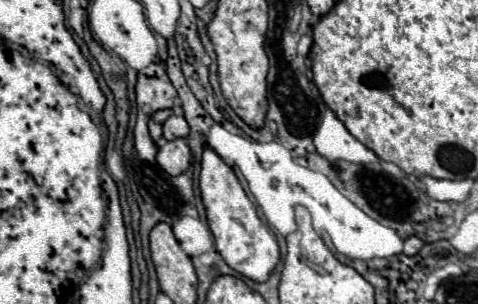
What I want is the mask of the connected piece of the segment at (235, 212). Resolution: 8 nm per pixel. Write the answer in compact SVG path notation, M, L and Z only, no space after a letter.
M206 147L202 155L200 193L206 207L210 231L216 239L216 249L222 255L222 259L246 279L264 283L270 277L276 263L280 261L280 249L276 237L270 231L270 227L260 221L256 207L244 193L234 171L230 171L230 167L226 167L226 163L222 163L222 159L218 159L218 155L210 147Z

